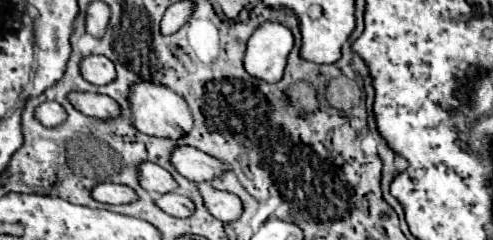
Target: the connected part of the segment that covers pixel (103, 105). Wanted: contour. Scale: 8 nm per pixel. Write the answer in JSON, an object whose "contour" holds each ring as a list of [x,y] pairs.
{"contour":[[[69,92],[67,100],[85,116],[91,118],[107,118],[107,116],[115,116],[115,112],[119,112],[119,104],[115,104],[115,100],[111,100],[109,96],[103,94],[93,94],[93,92]]]}

